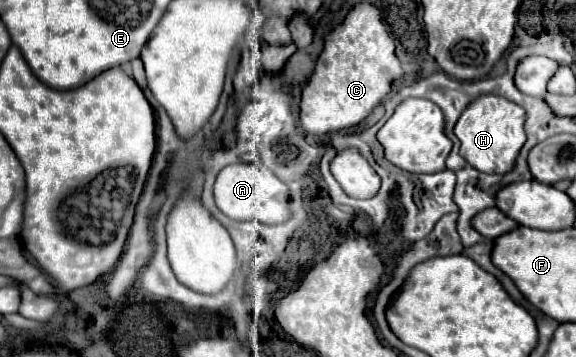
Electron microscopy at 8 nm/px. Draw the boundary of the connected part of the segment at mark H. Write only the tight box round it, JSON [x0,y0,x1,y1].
[453,93,525,173]

